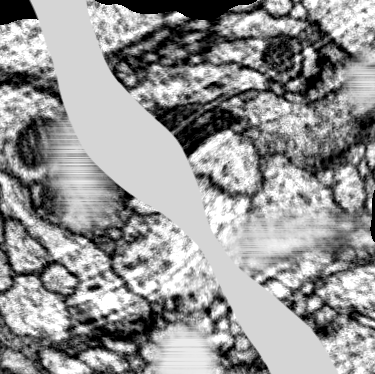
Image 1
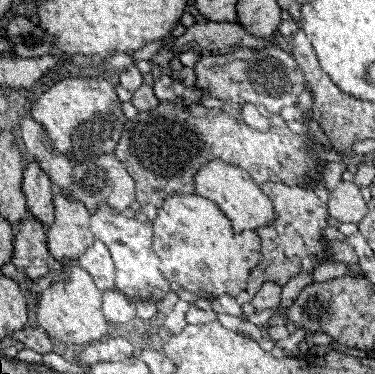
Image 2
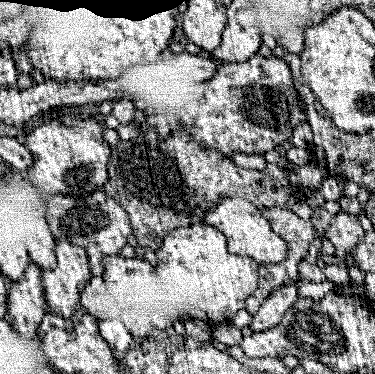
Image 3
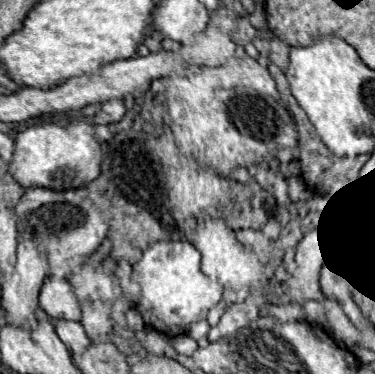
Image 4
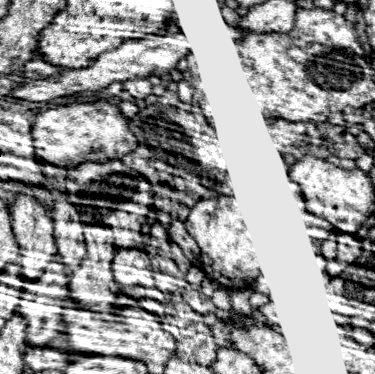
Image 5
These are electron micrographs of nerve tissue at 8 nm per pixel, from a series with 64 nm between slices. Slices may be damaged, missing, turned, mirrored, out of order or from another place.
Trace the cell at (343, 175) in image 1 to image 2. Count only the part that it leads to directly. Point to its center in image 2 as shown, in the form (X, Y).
(346, 206)

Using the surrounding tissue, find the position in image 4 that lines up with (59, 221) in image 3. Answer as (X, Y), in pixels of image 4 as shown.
(30, 213)

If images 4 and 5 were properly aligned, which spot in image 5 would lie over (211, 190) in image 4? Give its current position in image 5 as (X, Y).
(295, 131)

